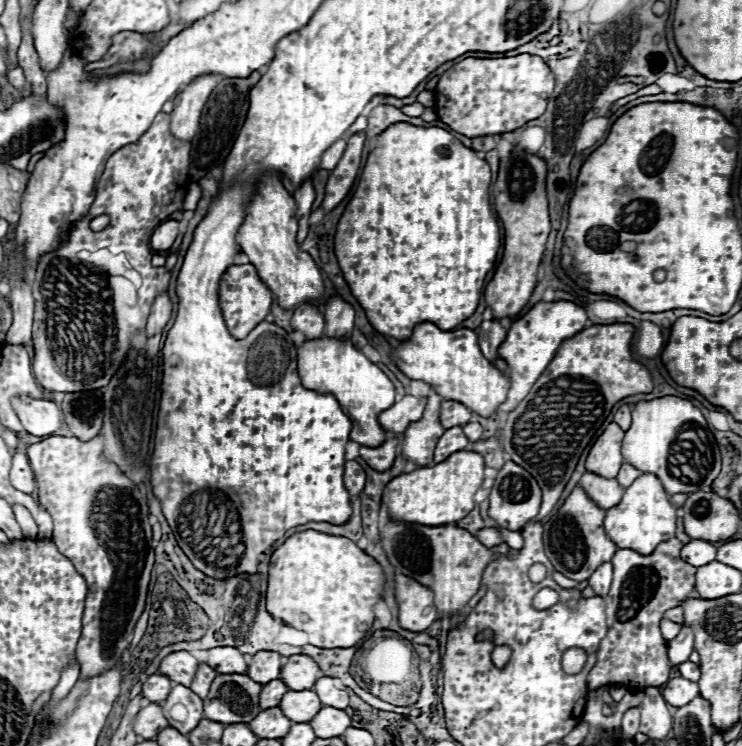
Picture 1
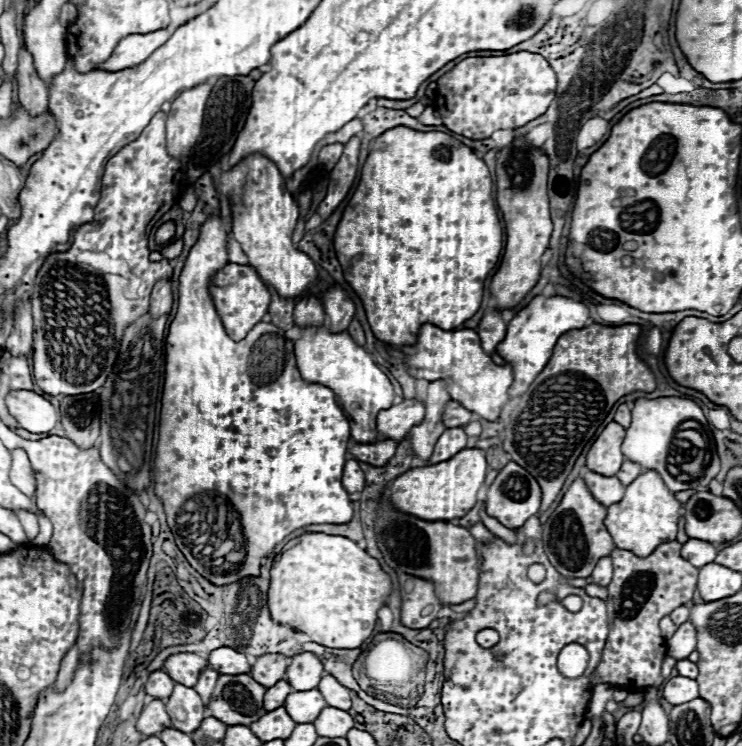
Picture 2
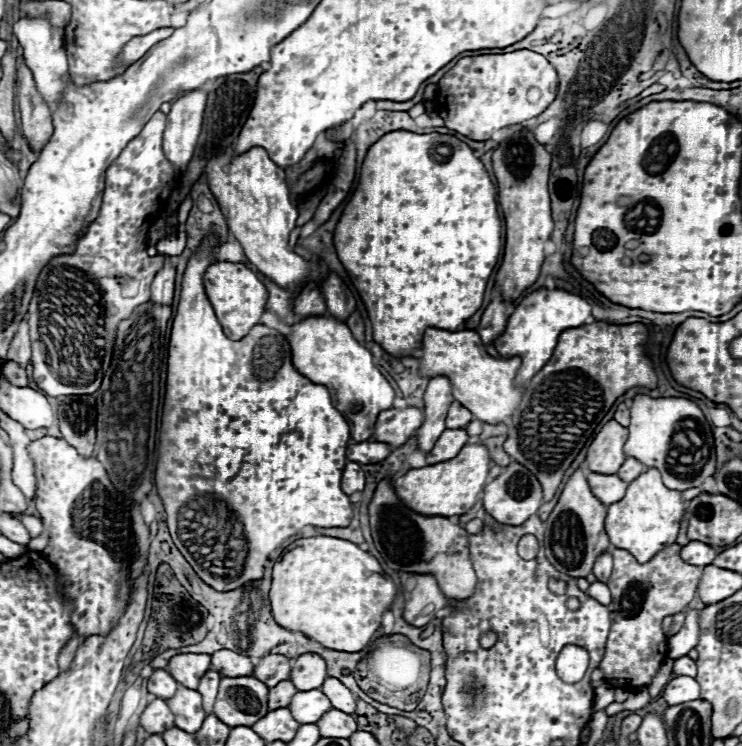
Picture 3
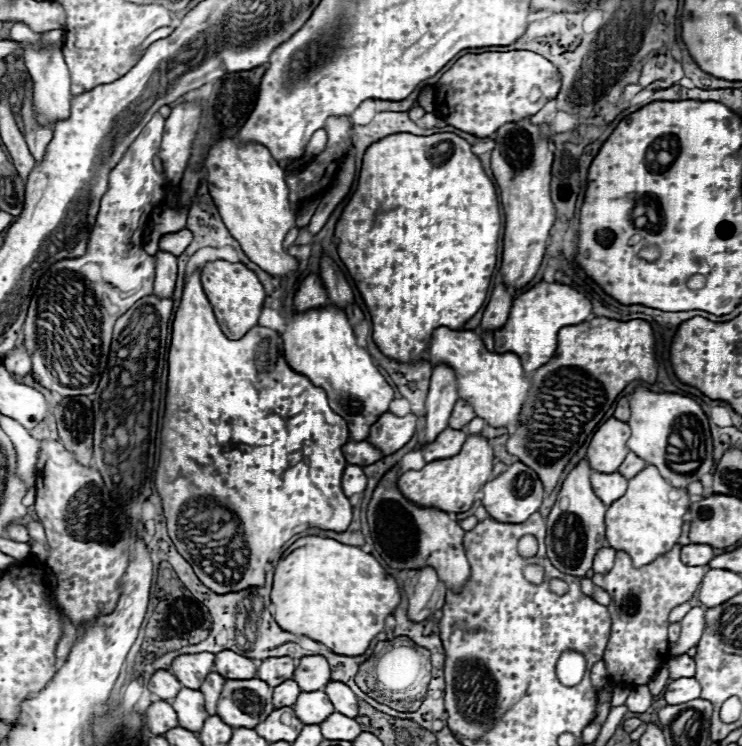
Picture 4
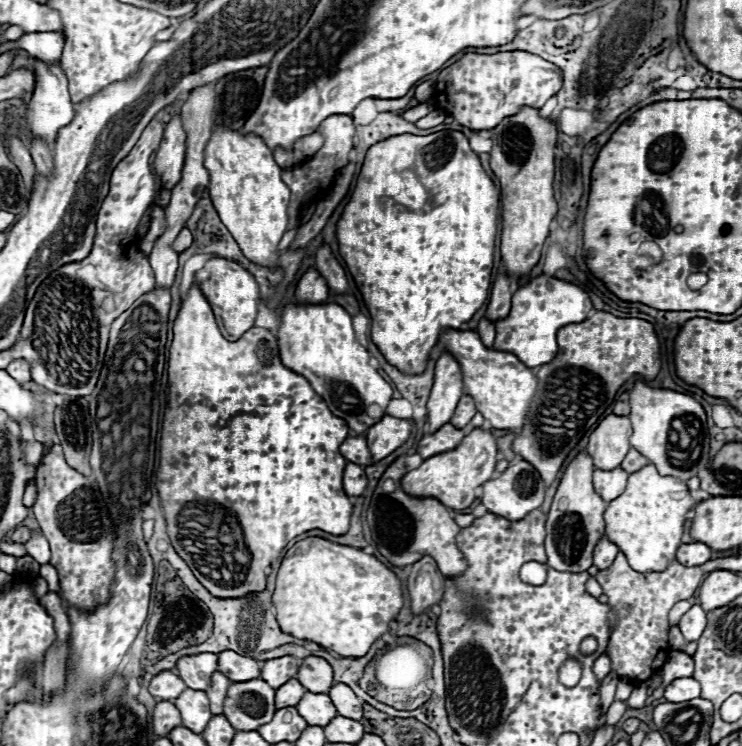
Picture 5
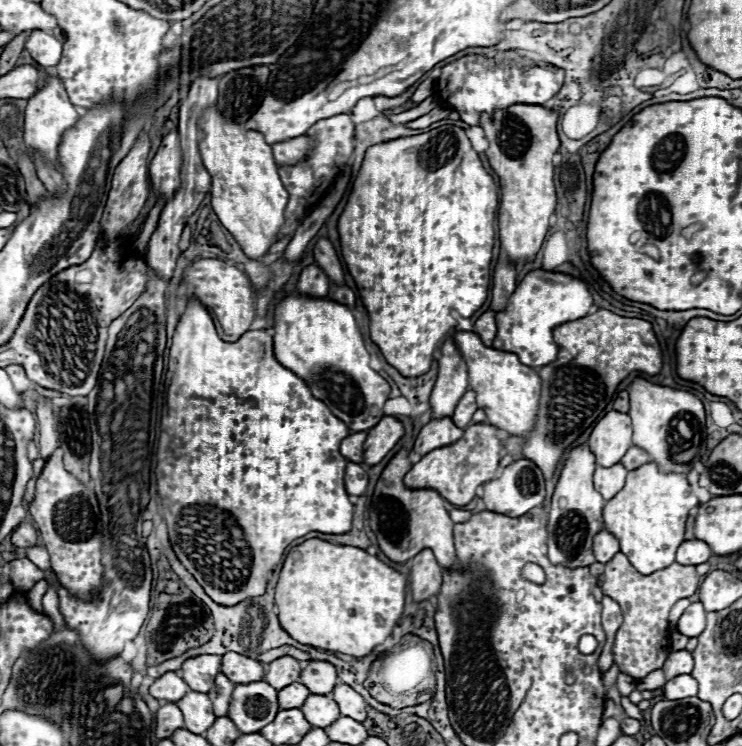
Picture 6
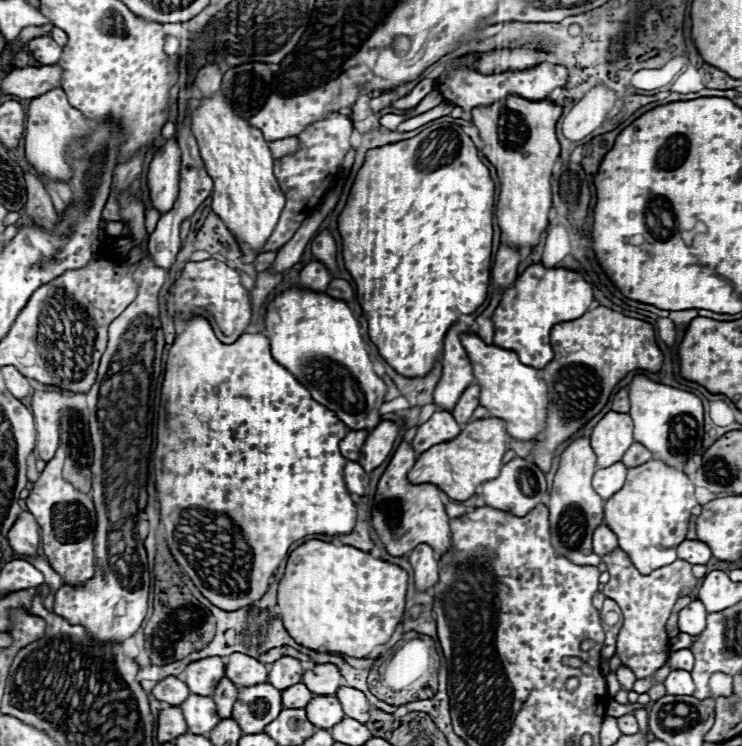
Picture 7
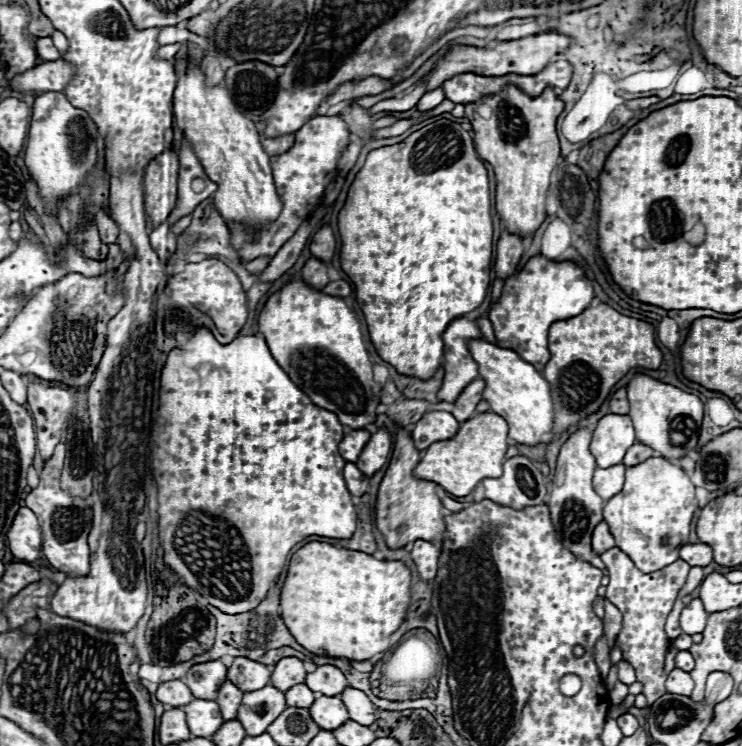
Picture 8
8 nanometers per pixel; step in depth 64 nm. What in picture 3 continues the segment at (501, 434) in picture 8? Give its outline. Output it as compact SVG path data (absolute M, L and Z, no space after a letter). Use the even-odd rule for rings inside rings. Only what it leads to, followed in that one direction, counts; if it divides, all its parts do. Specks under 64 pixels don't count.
M476 442L476 444L466 444L460 450L460 454L452 460L408 470L402 478L398 478L394 482L394 490L408 508L412 508L420 514L460 516L474 506L478 492L482 492L482 488L486 484L488 472L490 472L488 448L482 442Z

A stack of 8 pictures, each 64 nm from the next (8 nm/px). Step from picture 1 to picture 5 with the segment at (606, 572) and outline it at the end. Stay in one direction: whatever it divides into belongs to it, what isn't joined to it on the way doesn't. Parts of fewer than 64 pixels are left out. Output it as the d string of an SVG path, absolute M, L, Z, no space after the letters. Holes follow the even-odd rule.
M602 536L594 548L594 566L598 566L600 570L608 568L608 564L612 564L612 560L616 558L620 550L616 548L614 542L610 542L606 536Z

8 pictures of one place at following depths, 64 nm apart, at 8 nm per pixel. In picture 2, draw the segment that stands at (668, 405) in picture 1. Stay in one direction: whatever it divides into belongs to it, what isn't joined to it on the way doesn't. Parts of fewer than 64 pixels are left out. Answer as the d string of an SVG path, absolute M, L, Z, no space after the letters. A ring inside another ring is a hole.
M638 398L632 408L632 426L626 430L626 440L622 444L622 454L628 460L636 460L636 464L640 464L646 470L656 470L672 492L682 492L682 490L692 488L692 482L680 482L680 480L676 480L676 476L672 476L666 470L666 466L668 466L666 458L670 454L672 440L678 432L678 426L686 420L698 422L698 426L702 426L700 432L704 432L704 430L708 432L708 422L706 422L700 406L694 404L692 400L686 400L686 398L654 398L654 400Z

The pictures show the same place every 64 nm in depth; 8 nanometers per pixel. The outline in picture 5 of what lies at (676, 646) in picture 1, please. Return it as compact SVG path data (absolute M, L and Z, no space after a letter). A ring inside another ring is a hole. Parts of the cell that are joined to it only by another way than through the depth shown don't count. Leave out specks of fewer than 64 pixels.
M694 604L680 620L678 624L680 632L684 634L686 642L692 642L692 640L698 640L706 628L706 612L702 610L700 604Z

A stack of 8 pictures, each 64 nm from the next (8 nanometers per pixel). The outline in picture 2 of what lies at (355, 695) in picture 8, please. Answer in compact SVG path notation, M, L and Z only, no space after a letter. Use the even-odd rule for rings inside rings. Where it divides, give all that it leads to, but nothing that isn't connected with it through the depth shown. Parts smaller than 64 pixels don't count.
M324 676L318 684L318 690L322 692L322 696L326 698L328 706L340 708L340 710L350 710L352 708L352 700L350 700L350 690L344 688L334 676Z

